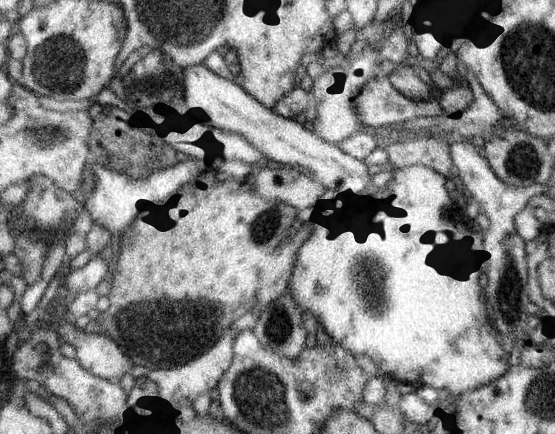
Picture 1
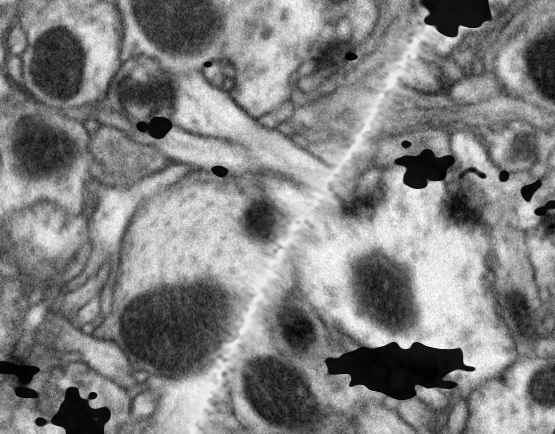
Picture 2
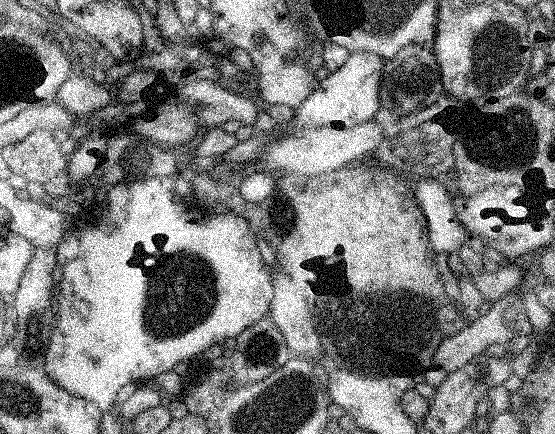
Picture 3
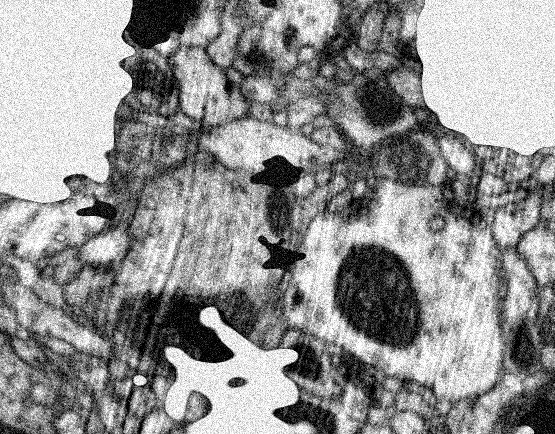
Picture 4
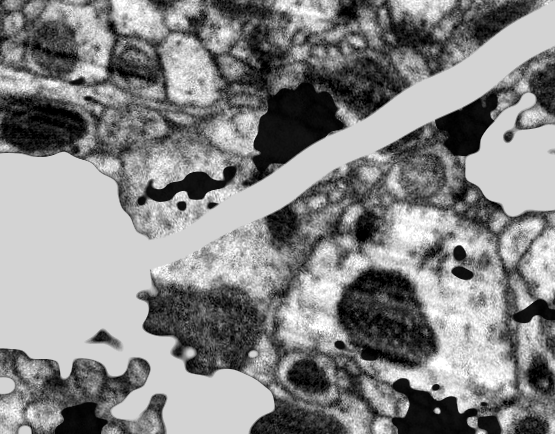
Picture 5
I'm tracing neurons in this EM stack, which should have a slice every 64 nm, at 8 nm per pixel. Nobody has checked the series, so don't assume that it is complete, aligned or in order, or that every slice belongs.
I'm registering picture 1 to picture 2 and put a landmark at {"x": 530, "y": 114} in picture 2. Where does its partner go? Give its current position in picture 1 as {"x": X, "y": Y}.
{"x": 523, "y": 125}

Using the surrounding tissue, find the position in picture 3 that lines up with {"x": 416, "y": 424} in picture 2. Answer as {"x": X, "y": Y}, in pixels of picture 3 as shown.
{"x": 154, "y": 432}

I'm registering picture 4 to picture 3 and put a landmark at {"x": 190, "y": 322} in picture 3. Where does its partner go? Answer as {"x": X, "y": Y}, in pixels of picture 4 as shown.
{"x": 366, "y": 322}

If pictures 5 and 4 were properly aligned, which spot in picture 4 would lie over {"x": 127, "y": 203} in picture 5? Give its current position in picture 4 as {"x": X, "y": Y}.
{"x": 144, "y": 232}

